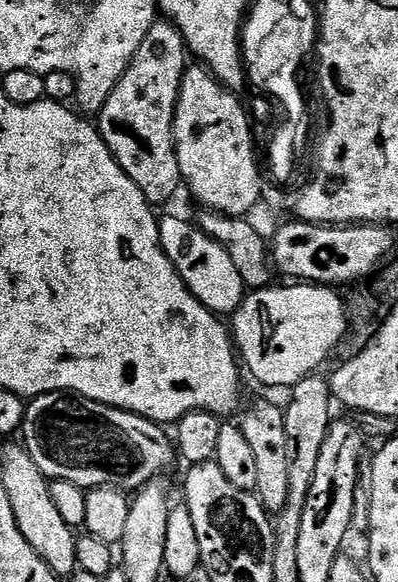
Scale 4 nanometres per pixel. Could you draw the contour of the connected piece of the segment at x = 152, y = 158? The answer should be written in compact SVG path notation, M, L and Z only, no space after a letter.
M164 18L158 19L147 32L142 45L136 50L135 58L129 63L128 70L124 72L123 78L116 84L115 90L111 92L111 96L104 103L103 110L97 116L98 132L111 150L112 156L153 206L169 201L183 184L177 149L173 142L173 122L174 111L177 109L178 91L187 67L185 56L187 57L185 39L179 34L177 28Z

